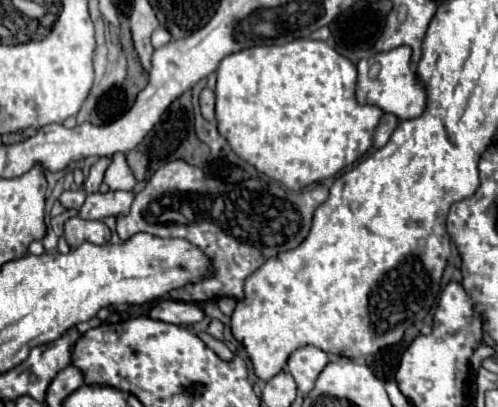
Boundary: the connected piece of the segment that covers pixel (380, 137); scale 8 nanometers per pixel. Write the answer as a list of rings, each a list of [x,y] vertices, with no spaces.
[[[384,114],[378,128],[376,128],[376,134],[374,134],[374,146],[382,148],[390,140],[396,126],[398,126],[398,118],[394,114]]]

